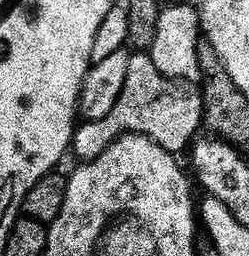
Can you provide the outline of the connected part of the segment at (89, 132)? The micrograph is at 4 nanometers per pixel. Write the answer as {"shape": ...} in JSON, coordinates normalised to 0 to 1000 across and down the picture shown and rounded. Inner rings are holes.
{"shape":[[[586,199],[514,215],[514,262],[486,363],[462,410],[406,469],[337,473],[289,527],[281,582],[321,629],[365,629],[482,527],[566,523],[614,547],[683,602],[747,590],[815,492],[815,375],[779,332],[671,305],[631,273]]]}

